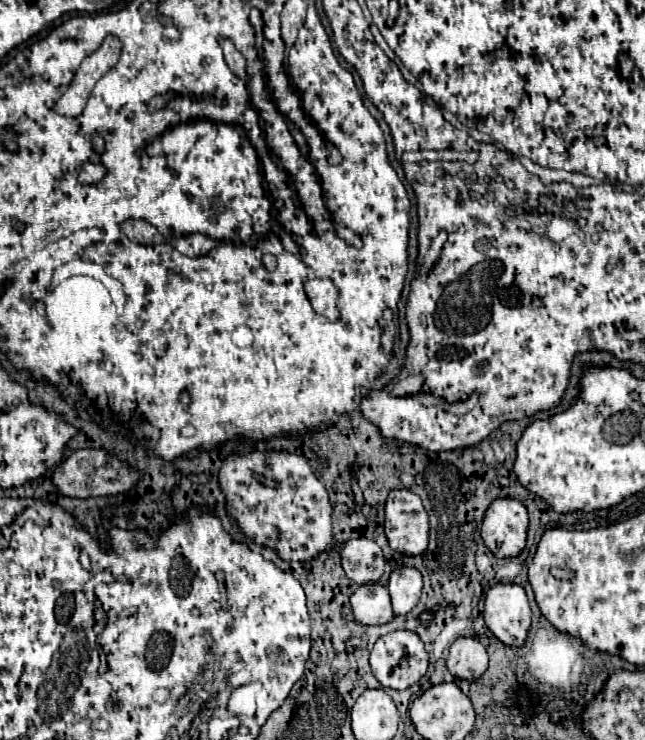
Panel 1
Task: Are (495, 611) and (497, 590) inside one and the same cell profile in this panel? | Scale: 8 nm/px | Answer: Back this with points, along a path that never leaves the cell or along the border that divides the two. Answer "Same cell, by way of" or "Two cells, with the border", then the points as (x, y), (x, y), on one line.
Same cell, by way of (496, 601)

